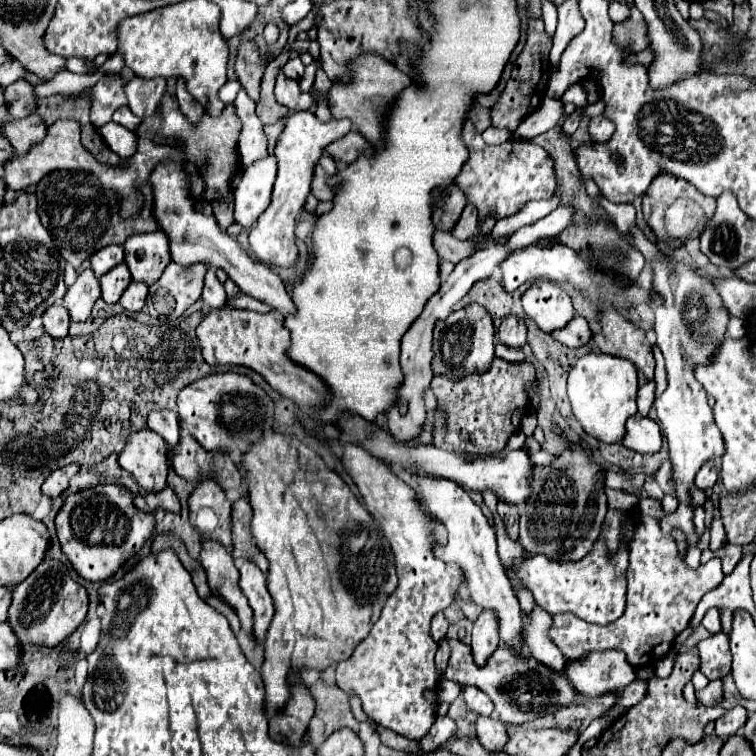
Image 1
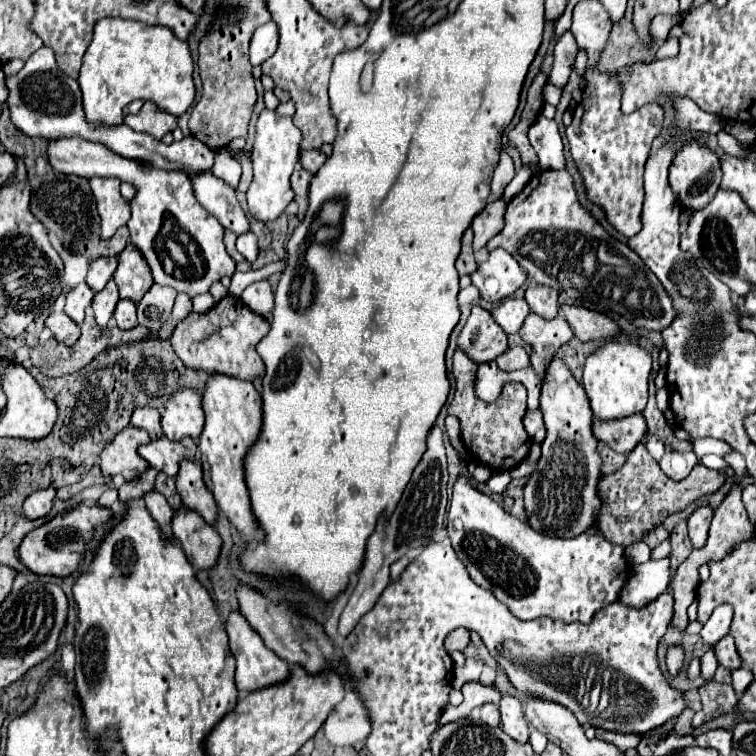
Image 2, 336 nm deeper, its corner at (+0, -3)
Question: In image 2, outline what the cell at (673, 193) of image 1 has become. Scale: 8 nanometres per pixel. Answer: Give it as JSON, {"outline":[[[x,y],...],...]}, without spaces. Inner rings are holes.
{"outline":[[[689,142],[681,152],[675,154],[673,164],[669,166],[669,186],[677,196],[679,204],[687,210],[699,210],[715,196],[721,182],[721,166],[719,158],[699,142]]]}

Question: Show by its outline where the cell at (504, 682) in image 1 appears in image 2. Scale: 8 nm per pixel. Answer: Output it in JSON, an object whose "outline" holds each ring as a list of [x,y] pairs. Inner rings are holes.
{"outline":[[[505,694],[505,696],[501,696],[499,706],[501,706],[501,728],[505,728],[505,732],[513,740],[527,742],[529,740],[529,724],[525,720],[521,702],[515,696]]]}

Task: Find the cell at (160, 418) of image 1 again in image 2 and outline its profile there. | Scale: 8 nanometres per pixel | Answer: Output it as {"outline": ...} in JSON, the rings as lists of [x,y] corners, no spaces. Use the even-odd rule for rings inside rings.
{"outline":[[[149,406],[145,408],[135,408],[133,416],[131,416],[131,424],[135,428],[143,428],[149,432],[151,440],[157,440],[161,434],[163,434],[163,428],[161,428],[161,414]]]}

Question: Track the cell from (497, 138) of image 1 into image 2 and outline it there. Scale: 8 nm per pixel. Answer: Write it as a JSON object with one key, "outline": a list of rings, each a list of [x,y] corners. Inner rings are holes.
{"outline":[[[503,150],[501,152],[501,158],[499,158],[499,164],[495,168],[495,174],[493,174],[493,180],[491,180],[491,192],[501,196],[505,186],[511,182],[511,178],[515,176],[515,166],[513,166],[513,160],[511,156]]]}

